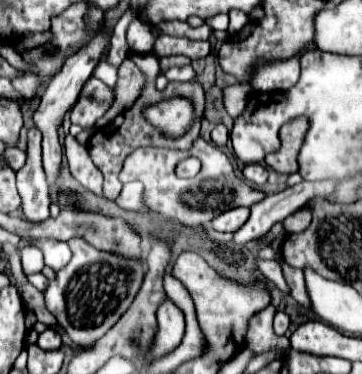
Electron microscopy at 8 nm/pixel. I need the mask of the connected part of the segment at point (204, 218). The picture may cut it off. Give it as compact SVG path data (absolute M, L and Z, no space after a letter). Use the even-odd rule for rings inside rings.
M198 138L194 148L190 152L182 150L168 150L168 148L138 148L134 150L122 168L120 182L140 180L144 184L142 200L154 214L162 214L162 218L176 220L184 226L204 226L210 220L214 220L218 214L238 208L238 206L252 206L264 198L260 190L250 188L242 178L236 178L234 168L228 160L228 156L214 144ZM186 156L196 156L202 162L202 170L196 174L196 178L182 180L176 176L176 164L184 160ZM188 188L190 188L190 202L188 202Z

